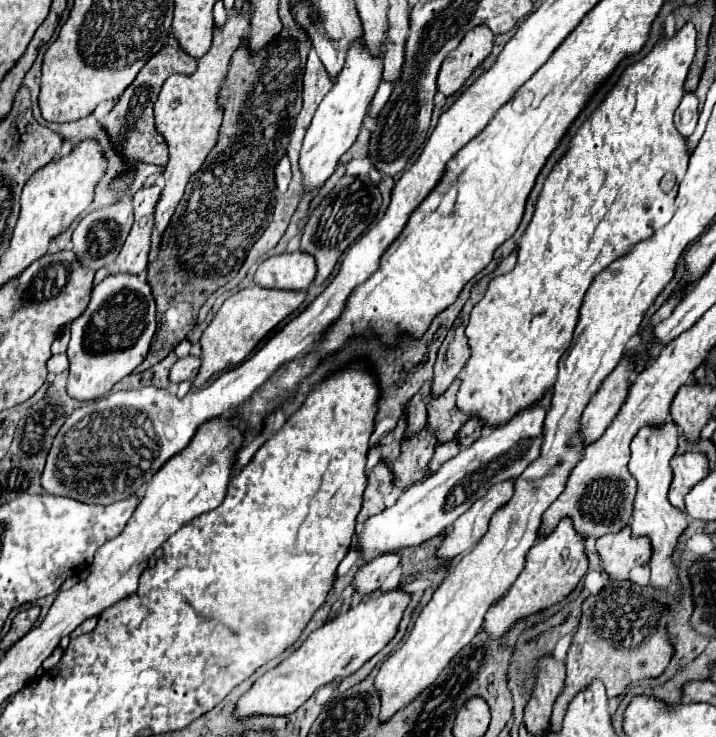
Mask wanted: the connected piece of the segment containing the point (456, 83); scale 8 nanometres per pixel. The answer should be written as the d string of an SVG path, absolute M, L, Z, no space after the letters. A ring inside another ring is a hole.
M486 26L470 30L458 44L458 48L444 58L436 78L438 92L442 92L446 98L456 94L466 84L470 74L484 62L490 50L492 50L492 32Z

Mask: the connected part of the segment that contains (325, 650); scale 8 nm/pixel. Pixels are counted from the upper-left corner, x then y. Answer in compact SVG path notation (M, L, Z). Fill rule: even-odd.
M398 588L388 594L380 594L376 600L360 602L356 608L342 612L330 624L314 630L300 648L296 648L286 660L276 668L260 676L254 686L242 694L234 708L236 720L246 720L250 716L288 716L298 710L320 686L326 686L334 680L342 680L356 670L360 670L376 652L380 652L396 634L404 608L408 606L410 596Z

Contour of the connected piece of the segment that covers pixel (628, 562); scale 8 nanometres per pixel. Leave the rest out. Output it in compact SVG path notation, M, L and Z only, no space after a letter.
M630 528L598 538L596 550L602 560L602 570L614 582L630 580L630 570L650 560L650 540L632 538Z

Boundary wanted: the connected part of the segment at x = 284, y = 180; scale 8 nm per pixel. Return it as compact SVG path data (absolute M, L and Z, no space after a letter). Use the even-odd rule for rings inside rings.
M280 158L278 164L274 166L274 182L276 182L276 188L278 192L284 192L290 184L290 178L292 178L292 172L290 172L290 162L288 158Z

